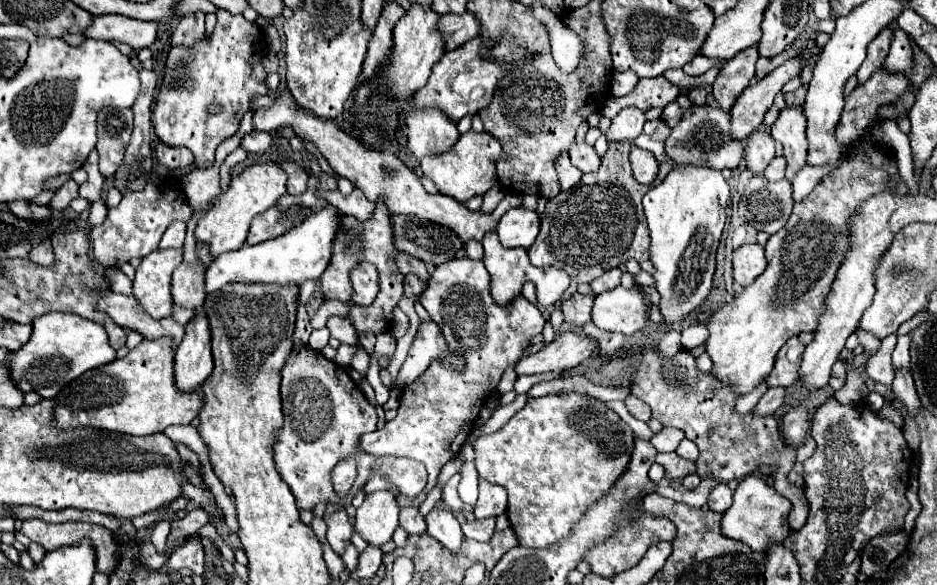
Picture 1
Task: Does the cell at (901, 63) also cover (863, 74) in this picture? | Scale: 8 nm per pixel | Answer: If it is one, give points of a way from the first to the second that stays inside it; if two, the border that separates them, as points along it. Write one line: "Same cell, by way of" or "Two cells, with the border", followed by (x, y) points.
Two cells, with the border (883, 68), (884, 61), (886, 60), (888, 53), (890, 52), (890, 45), (894, 34), (895, 26)

